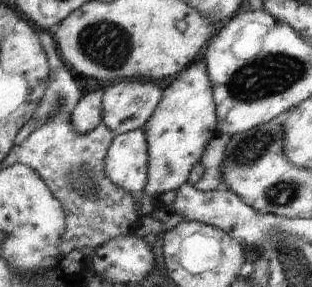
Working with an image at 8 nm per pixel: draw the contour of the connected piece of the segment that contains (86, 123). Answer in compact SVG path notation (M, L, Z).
M103 90L86 93L74 108L68 119L73 129L80 134L89 133L102 123L102 97Z

